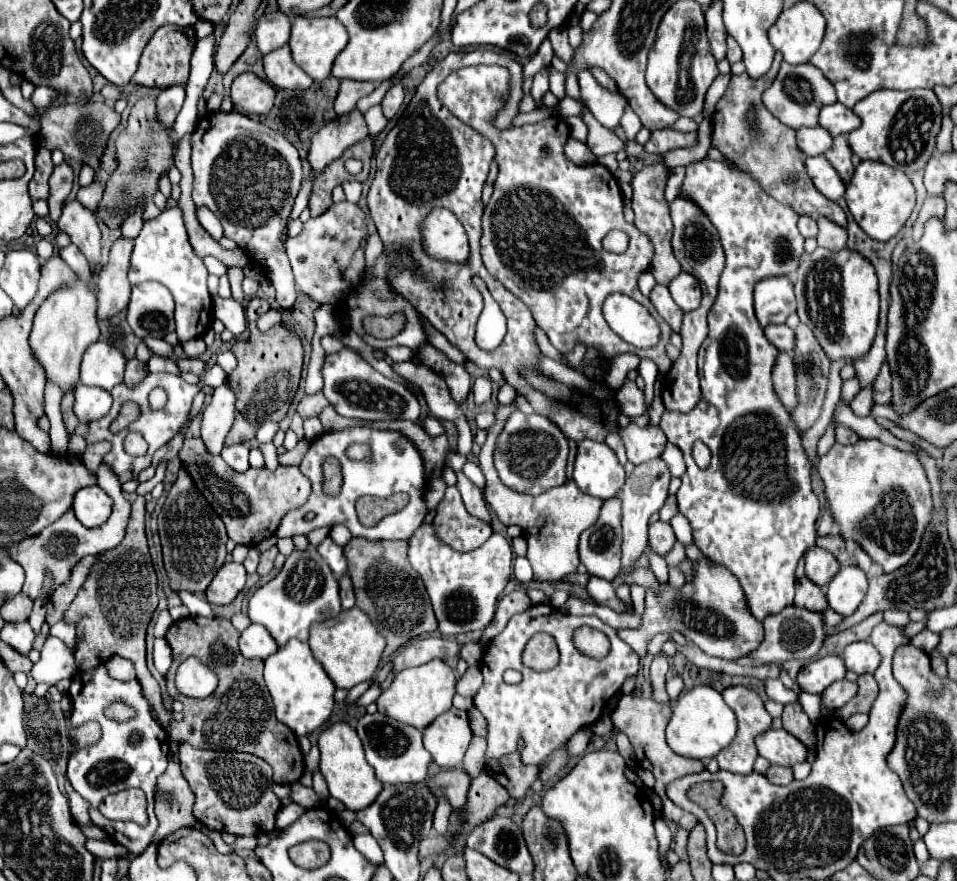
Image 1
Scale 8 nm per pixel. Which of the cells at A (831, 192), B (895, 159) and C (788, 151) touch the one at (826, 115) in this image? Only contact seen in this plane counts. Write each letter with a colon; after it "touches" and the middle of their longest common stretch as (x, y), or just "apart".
A: apart
B: touches (858, 117)
C: apart

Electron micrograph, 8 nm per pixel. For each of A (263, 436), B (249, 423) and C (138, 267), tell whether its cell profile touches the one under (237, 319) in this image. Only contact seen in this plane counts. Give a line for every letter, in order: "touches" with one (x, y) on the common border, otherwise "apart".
A: apart
B: touches (245, 316)
C: touches (211, 306)

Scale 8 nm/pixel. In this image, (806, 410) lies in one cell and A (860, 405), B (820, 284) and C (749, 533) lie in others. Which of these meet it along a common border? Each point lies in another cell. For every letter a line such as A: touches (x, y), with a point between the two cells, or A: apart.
A: apart
B: touches (816, 339)
C: touches (794, 423)

